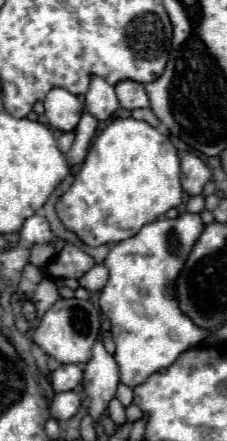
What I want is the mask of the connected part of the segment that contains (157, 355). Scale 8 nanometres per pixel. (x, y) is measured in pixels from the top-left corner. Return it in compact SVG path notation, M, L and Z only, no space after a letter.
M180 213L176 219L162 217L150 225L144 225L134 237L112 245L104 259L104 267L108 269L110 277L100 293L100 309L112 323L110 331L116 343L114 359L120 369L120 381L128 387L144 383L152 373L170 367L180 353L200 345L206 339L206 331L202 331L202 327L194 327L194 323L190 323L190 319L178 311L178 299L174 299L174 279L178 279L178 271L182 271L186 265L186 255L190 255L194 249L202 229L204 223L200 215L194 213Z

